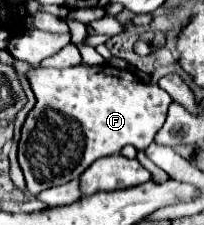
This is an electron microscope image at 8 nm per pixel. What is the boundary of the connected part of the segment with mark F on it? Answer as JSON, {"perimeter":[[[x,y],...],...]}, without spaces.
{"perimeter":[[[81,63],[67,69],[31,67],[27,79],[37,103],[21,127],[19,165],[31,195],[77,179],[93,161],[115,155],[125,145],[145,149],[163,127],[173,101],[157,85],[141,83],[137,73],[107,63],[95,67]]]}

